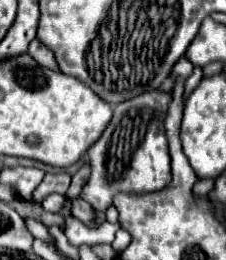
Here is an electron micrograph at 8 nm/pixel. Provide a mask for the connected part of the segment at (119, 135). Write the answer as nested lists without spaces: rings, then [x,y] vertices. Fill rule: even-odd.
[[[149,91],[115,105],[113,119],[105,129],[103,137],[87,151],[91,175],[79,193],[81,199],[91,203],[97,211],[105,213],[113,205],[115,193],[153,193],[171,183],[169,147],[163,129],[169,101],[169,93]]]

